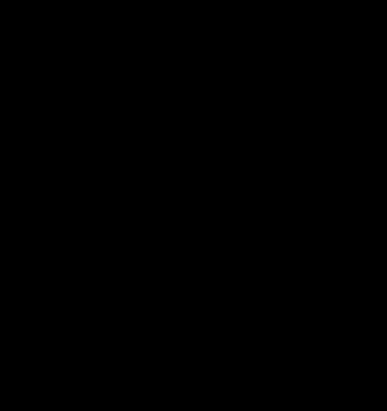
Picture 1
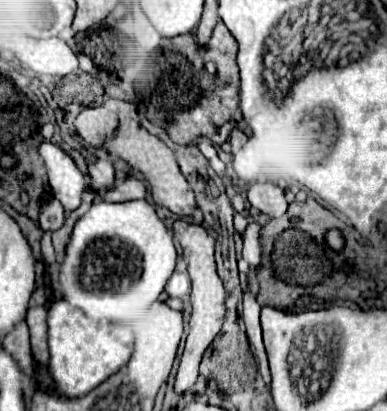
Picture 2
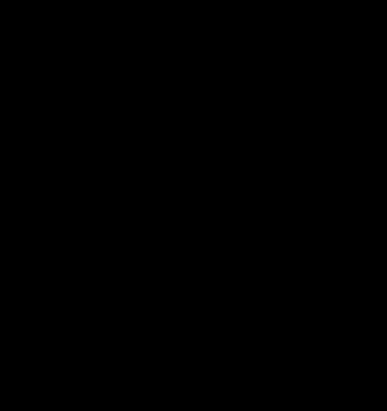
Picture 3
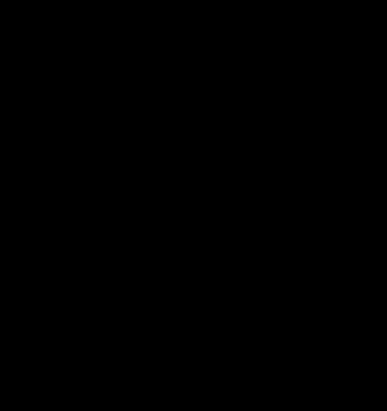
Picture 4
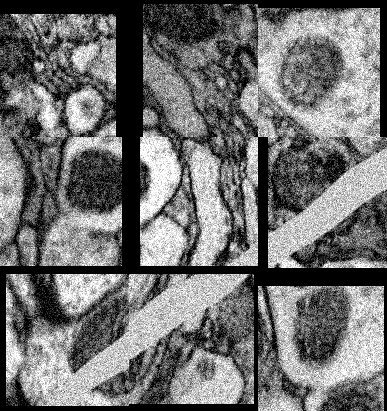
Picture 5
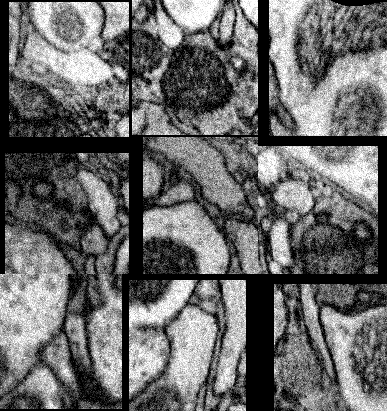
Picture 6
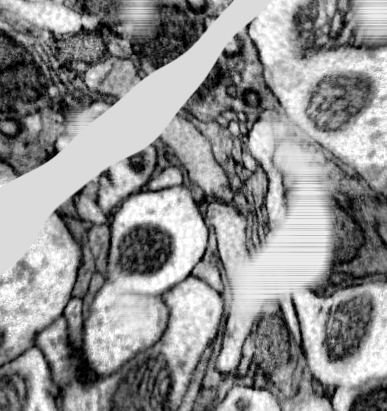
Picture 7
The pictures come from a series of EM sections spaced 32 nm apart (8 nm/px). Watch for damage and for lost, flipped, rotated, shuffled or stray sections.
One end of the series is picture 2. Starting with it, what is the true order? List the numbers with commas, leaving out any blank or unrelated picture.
2, 6, 5, 7

